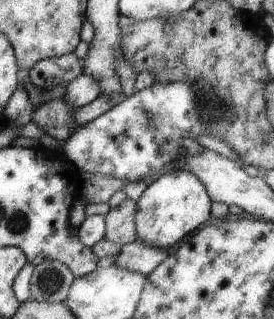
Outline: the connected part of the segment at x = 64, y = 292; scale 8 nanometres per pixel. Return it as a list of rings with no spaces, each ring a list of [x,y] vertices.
[[[44,260],[34,267],[31,277],[32,300],[48,303],[65,302],[75,275],[65,263],[58,260]]]

